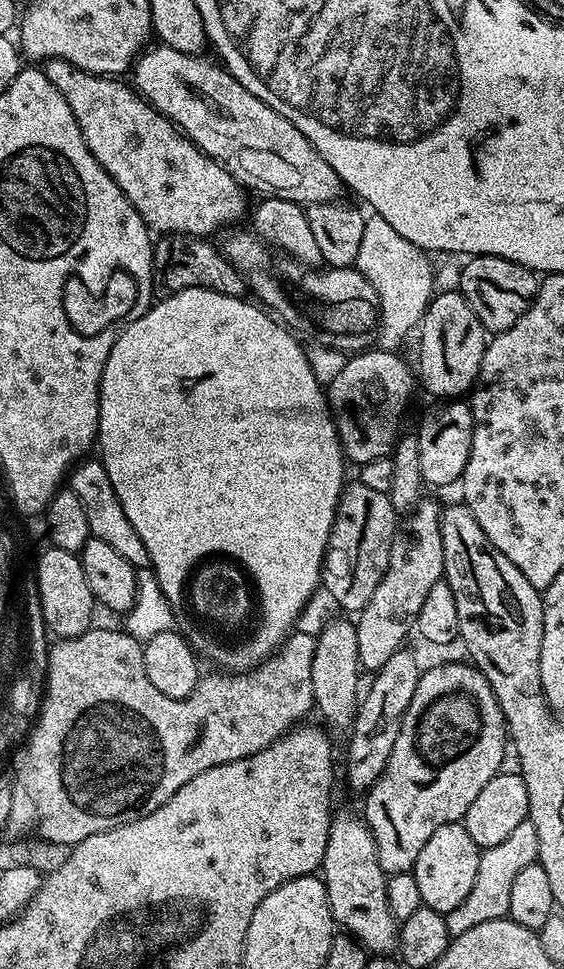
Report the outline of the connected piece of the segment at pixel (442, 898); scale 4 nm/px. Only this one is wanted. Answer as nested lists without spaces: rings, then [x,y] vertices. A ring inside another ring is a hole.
[[[463,823],[438,826],[438,830],[430,834],[426,846],[422,846],[422,851],[418,854],[418,862],[414,862],[411,870],[412,877],[418,882],[418,891],[422,893],[424,907],[443,913],[457,908],[474,886],[481,851],[474,838],[466,834]]]

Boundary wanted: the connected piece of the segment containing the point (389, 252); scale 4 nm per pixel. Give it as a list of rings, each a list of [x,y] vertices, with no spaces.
[[[372,214],[365,219],[362,243],[354,267],[378,294],[380,323],[374,337],[377,345],[392,344],[399,349],[403,340],[419,329],[424,311],[434,295],[432,264],[428,260],[431,260],[429,253],[414,246],[414,242],[406,242],[406,238],[402,238],[402,234],[398,234],[398,230],[386,222],[386,218]]]

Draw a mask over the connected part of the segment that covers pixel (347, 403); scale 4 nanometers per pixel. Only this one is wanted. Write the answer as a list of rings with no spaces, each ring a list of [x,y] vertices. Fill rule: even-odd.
[[[365,350],[349,355],[348,360],[336,372],[332,381],[327,381],[326,391],[328,405],[332,408],[332,416],[336,419],[336,429],[340,435],[340,445],[344,455],[356,466],[361,466],[375,459],[387,457],[396,444],[396,435],[400,432],[400,419],[408,412],[408,403],[412,395],[418,391],[418,376],[413,365],[407,364],[400,357],[399,351],[382,352],[379,350]]]

